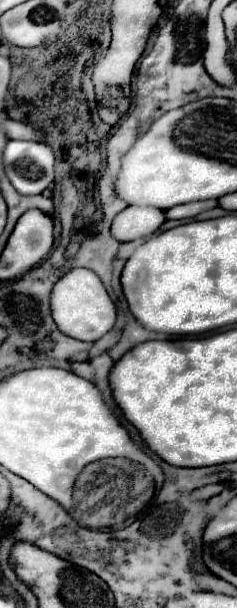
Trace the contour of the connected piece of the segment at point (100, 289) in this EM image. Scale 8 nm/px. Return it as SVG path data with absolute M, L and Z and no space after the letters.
M71 269L65 273L51 289L51 317L55 319L61 333L83 339L83 337L103 337L115 325L115 305L109 299L101 279L91 269Z

